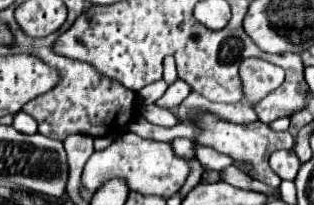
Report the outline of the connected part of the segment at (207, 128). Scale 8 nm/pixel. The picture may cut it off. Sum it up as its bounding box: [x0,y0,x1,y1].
[196,115,294,187]

